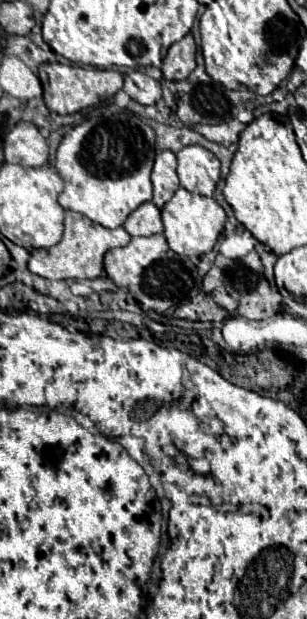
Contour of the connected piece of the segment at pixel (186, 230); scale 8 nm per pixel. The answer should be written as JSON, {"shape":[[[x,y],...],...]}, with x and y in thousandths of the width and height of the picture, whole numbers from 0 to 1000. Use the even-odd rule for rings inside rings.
{"shape":[[[586,302],[567,312],[567,318],[528,334],[528,360],[534,360],[534,383],[547,386],[547,396],[567,409],[651,415],[684,409],[691,399],[704,396],[736,360],[736,344],[691,318],[619,312],[599,302]]]}

